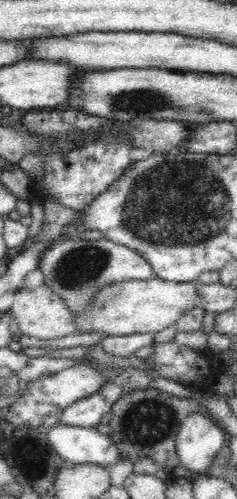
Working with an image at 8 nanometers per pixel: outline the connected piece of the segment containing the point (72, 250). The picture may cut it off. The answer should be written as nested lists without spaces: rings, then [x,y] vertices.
[[[59,236],[49,242],[49,246],[39,256],[37,268],[43,275],[43,283],[65,301],[73,316],[88,313],[94,303],[96,292],[106,286],[135,279],[149,280],[154,276],[151,265],[130,248],[105,238],[91,241],[79,236]]]

